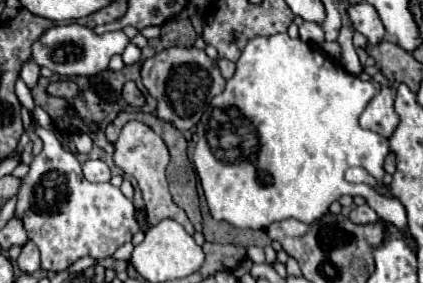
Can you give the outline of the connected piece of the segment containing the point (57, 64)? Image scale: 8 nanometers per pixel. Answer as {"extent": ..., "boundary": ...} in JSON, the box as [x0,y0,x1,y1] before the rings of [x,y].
{"extent":[33,23,129,75],"boundary":[[[71,23],[63,27],[51,27],[45,31],[35,43],[33,43],[33,61],[39,67],[47,67],[59,75],[97,75],[109,67],[109,59],[117,53],[123,53],[127,47],[129,37],[123,31],[113,31],[113,33],[103,33],[97,35],[89,27]]]}

